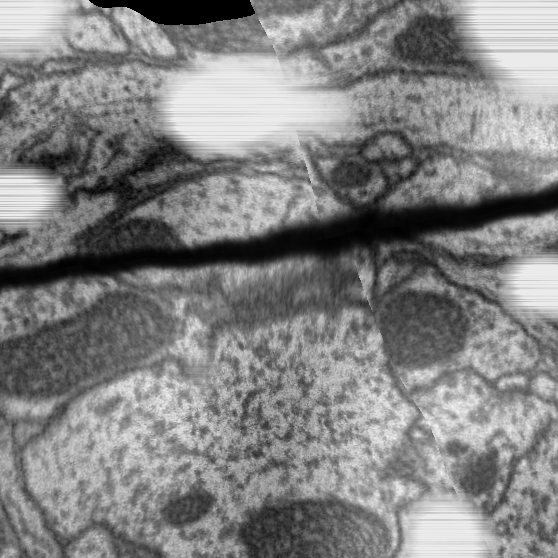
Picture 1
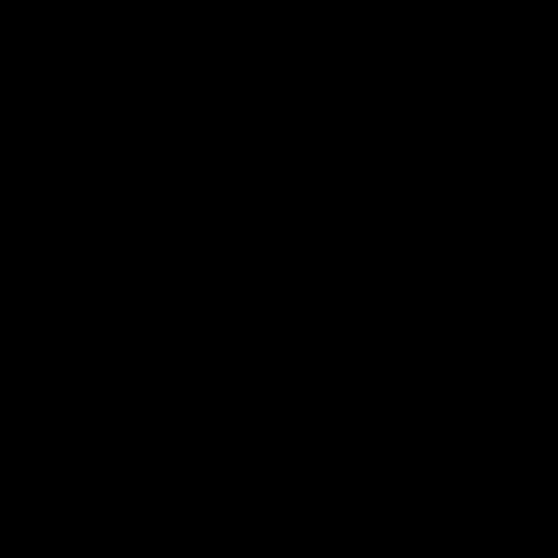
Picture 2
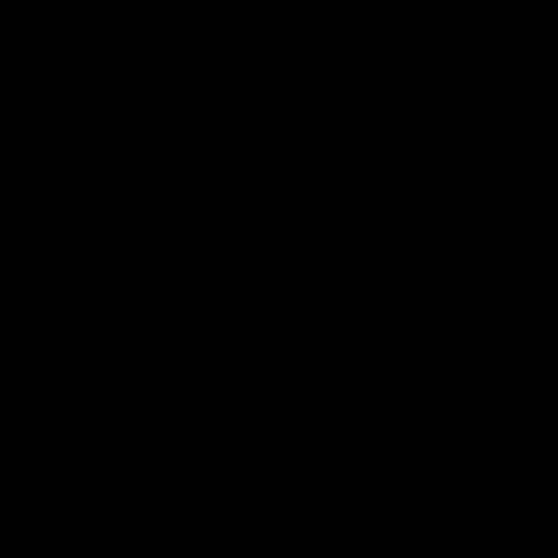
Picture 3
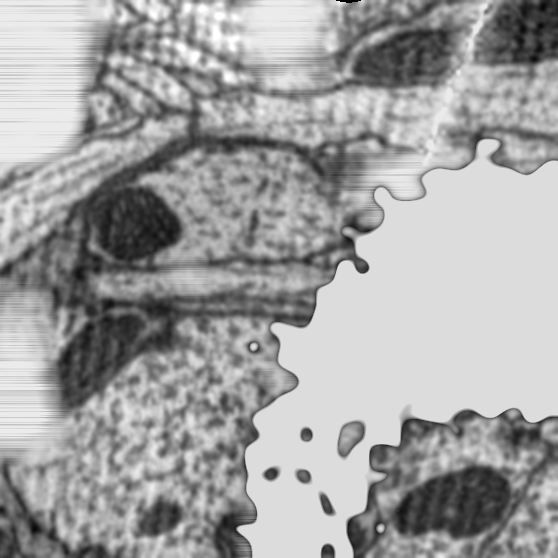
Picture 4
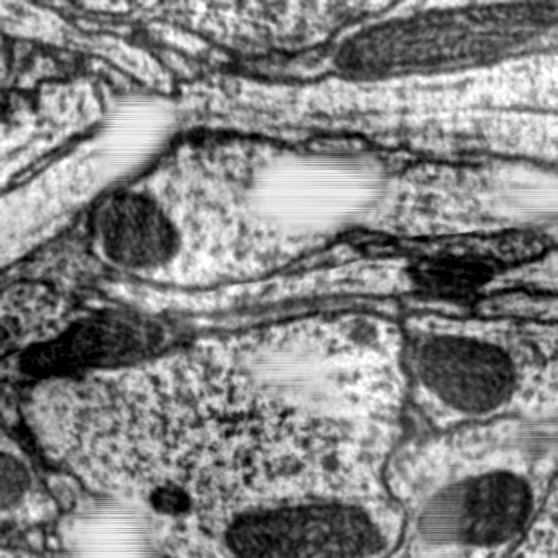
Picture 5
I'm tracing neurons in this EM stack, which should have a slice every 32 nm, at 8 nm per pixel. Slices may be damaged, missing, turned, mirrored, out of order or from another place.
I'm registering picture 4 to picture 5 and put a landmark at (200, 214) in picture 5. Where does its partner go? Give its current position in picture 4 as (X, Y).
(212, 207)

